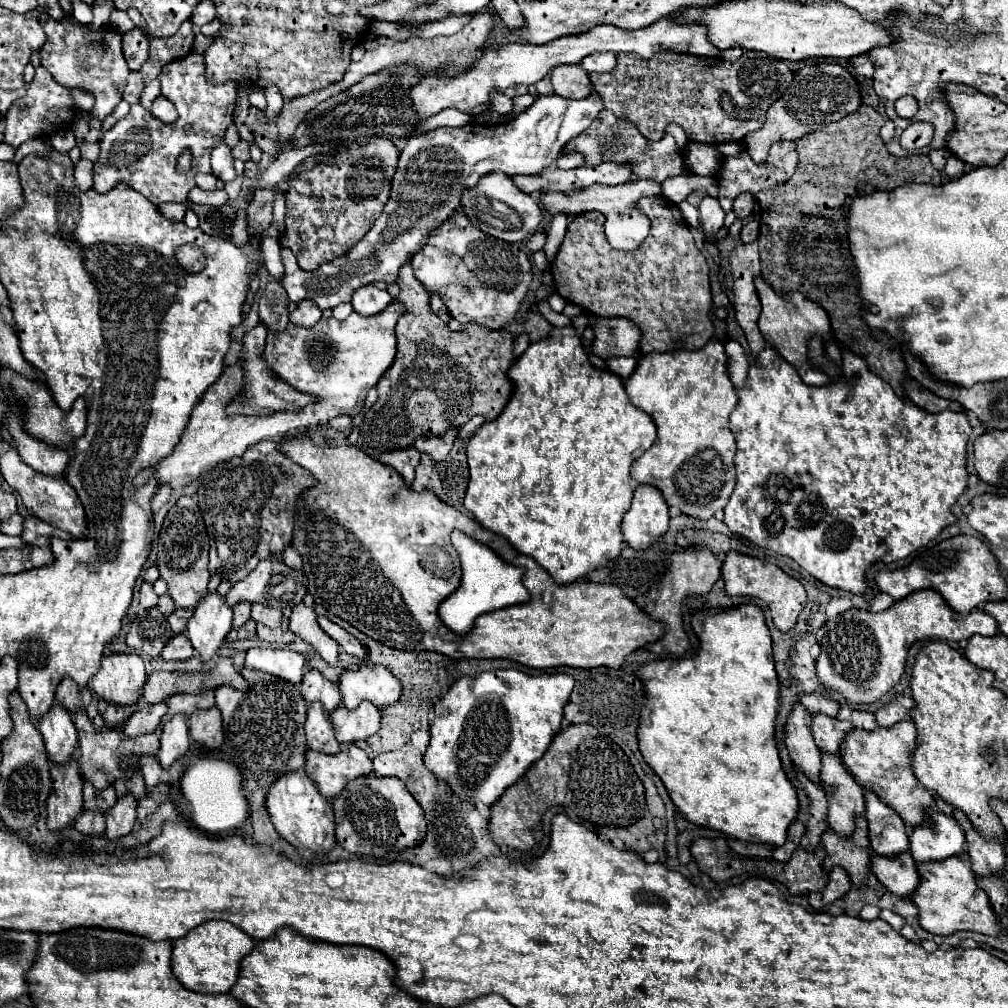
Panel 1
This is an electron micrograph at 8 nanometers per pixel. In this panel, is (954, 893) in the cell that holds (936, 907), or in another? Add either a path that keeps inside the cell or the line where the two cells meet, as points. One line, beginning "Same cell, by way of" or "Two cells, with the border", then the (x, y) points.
Same cell, by way of (950, 907)

